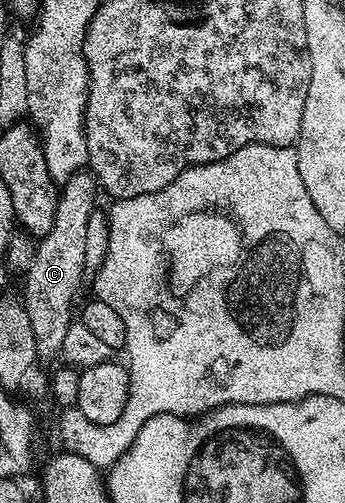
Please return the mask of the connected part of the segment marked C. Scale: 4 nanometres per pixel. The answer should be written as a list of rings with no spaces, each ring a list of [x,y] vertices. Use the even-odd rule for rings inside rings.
[[[87,170],[74,174],[61,186],[52,230],[37,242],[38,247],[26,275],[22,302],[41,362],[61,354],[68,327],[72,324],[72,303],[86,273],[83,267],[85,228],[96,207],[96,188],[97,182]]]

